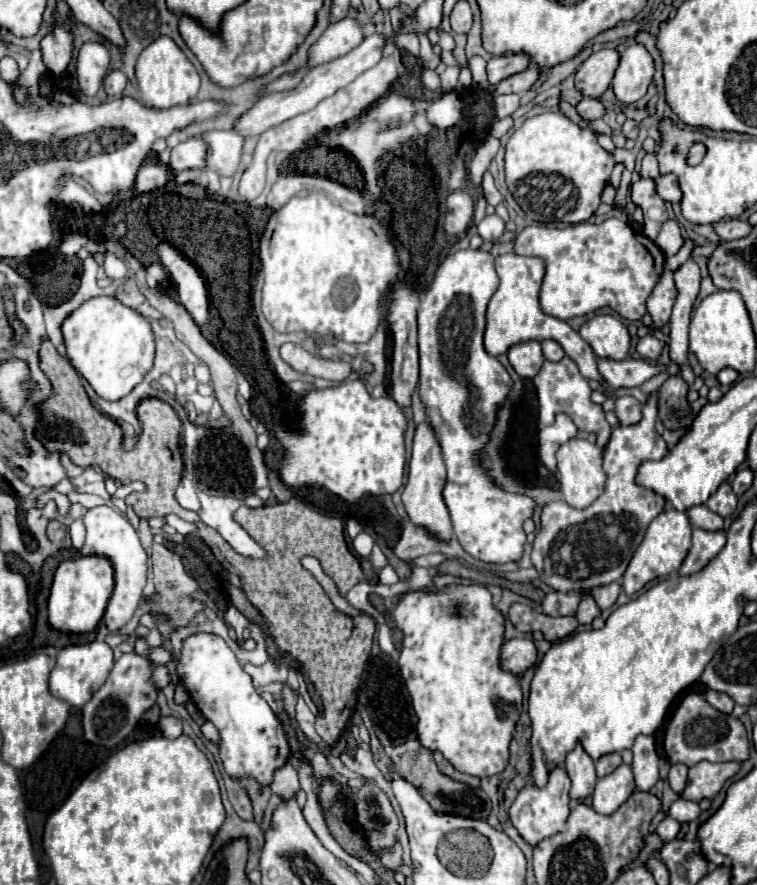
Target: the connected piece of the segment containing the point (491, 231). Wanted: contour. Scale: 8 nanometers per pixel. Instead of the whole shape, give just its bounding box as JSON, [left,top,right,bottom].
[477,214,505,242]

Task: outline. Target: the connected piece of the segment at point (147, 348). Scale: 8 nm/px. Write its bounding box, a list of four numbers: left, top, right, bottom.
[63,296,155,400]

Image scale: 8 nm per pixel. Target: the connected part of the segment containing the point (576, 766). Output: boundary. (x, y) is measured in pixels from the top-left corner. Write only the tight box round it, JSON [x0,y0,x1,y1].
[565,742,597,800]

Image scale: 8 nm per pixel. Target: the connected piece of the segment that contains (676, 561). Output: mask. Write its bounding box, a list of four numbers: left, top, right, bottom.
[623,508,691,596]

